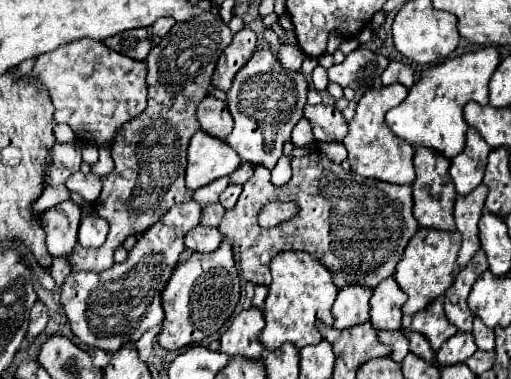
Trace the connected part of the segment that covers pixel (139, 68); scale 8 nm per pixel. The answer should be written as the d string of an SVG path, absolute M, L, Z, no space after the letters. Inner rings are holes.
M79 39L39 55L31 75L49 89L55 105L53 119L69 123L81 141L111 143L117 129L147 107L145 61L133 61L93 39Z

